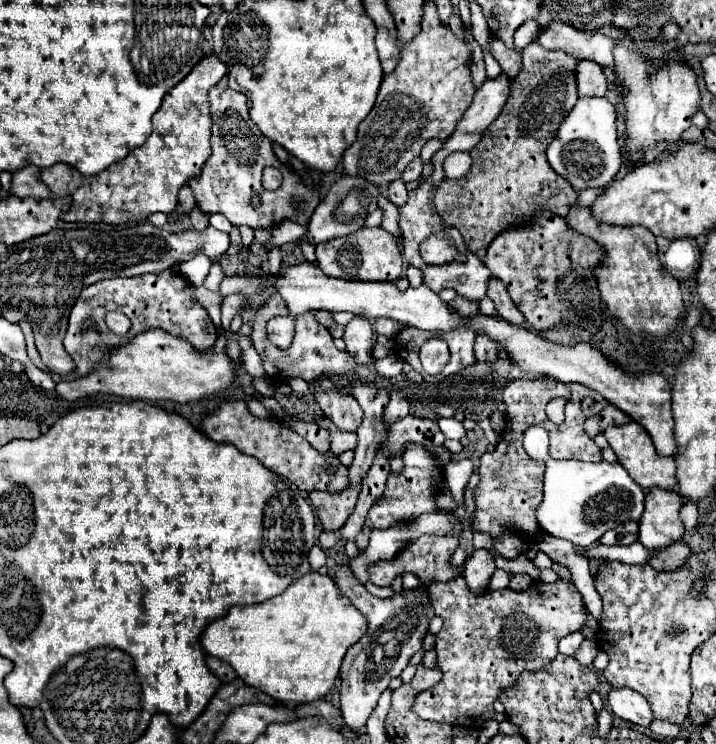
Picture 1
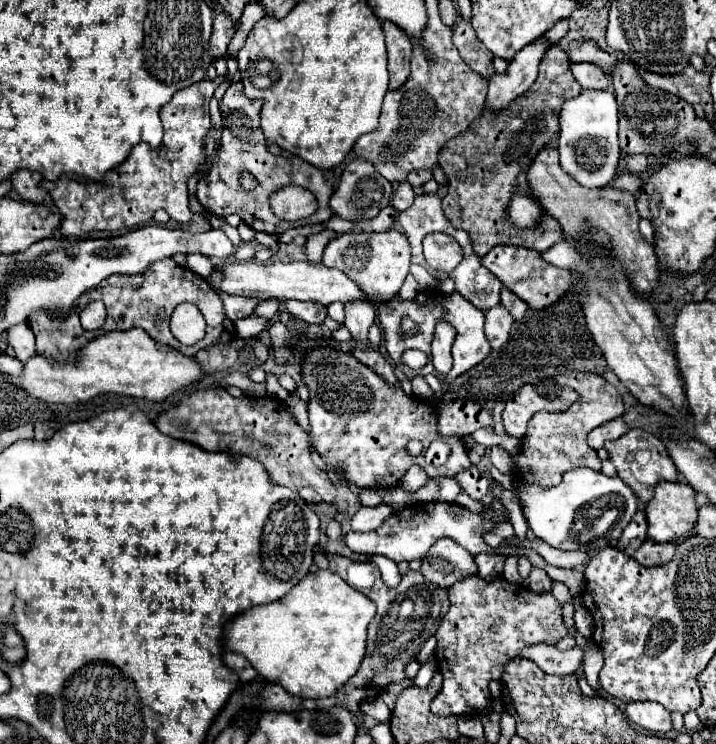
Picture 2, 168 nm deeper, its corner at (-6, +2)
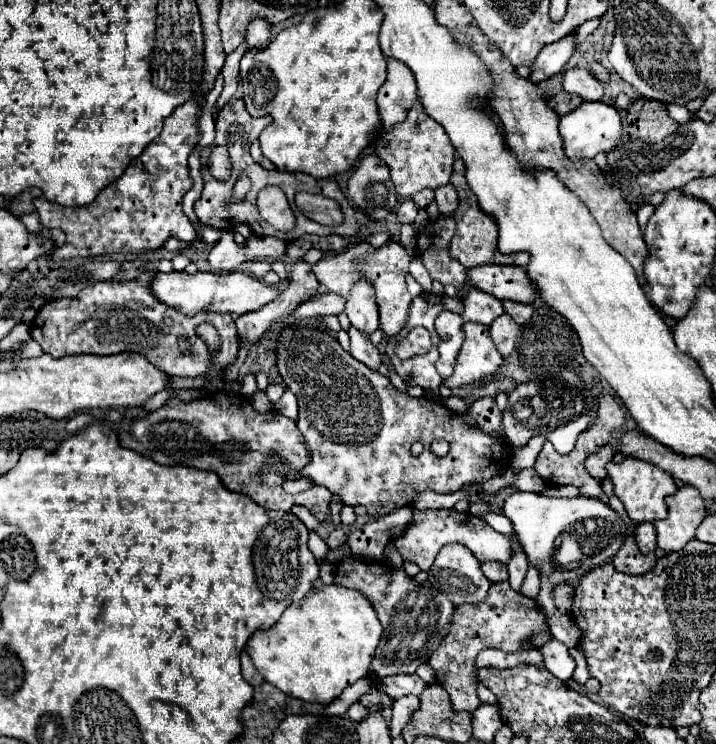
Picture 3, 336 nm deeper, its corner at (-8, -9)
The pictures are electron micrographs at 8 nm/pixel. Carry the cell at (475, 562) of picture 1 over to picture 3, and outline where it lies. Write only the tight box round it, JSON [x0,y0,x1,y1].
[482,562,508,582]

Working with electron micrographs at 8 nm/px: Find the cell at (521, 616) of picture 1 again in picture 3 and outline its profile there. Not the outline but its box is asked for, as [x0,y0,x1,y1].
[428,582,552,712]

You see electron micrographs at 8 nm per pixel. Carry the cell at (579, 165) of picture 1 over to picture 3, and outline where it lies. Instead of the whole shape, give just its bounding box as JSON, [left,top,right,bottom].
[560,102,622,162]

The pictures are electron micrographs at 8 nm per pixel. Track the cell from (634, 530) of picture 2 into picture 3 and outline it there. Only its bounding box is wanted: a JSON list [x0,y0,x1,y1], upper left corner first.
[634,522,656,554]

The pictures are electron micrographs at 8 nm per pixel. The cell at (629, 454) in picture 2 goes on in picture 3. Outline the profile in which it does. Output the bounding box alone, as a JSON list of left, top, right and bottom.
[606,456,678,524]

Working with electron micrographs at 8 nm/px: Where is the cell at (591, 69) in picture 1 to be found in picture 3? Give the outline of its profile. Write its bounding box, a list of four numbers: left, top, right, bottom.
[564,68,602,100]

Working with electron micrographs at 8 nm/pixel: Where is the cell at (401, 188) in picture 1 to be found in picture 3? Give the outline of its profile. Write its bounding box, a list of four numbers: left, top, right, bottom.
[396,200,418,224]

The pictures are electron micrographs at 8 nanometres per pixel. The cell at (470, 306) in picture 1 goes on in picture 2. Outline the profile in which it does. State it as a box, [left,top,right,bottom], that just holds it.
[378,289,490,381]

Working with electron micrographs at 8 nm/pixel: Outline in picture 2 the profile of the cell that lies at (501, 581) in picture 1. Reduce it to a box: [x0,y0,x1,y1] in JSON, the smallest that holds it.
[504,553,522,583]

